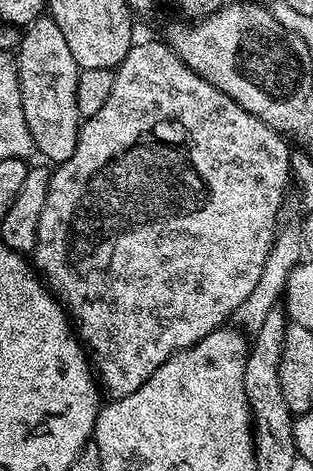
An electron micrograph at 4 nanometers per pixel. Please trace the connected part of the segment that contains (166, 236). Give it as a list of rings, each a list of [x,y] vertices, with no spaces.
[[[162,39],[159,40],[147,40],[144,44],[132,43],[129,54],[125,54],[118,68],[114,69],[113,91],[105,101],[105,106],[101,106],[97,114],[82,121],[77,150],[73,150],[73,155],[52,171],[47,197],[41,210],[41,222],[37,222],[34,267],[59,303],[66,307],[73,321],[74,331],[89,353],[102,395],[108,401],[120,400],[133,394],[133,390],[141,390],[143,383],[174,352],[201,342],[205,334],[215,328],[224,327],[234,317],[237,306],[245,302],[245,298],[253,291],[253,285],[261,279],[261,269],[265,266],[265,258],[269,258],[269,250],[273,246],[277,225],[280,223],[279,211],[283,204],[285,208],[285,201],[293,184],[292,149],[288,141],[269,126],[265,126],[261,118],[253,118],[253,114],[241,110],[241,106],[237,106],[237,102],[229,98],[229,94],[221,94],[217,86],[205,82],[205,78],[189,70],[189,66],[181,62],[179,55]]]

